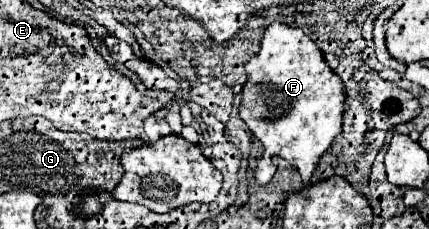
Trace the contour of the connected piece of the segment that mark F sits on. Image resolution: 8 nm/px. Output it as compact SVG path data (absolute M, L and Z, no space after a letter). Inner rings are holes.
M270 23L264 29L264 37L260 43L260 51L246 63L248 81L242 87L242 101L240 101L240 117L252 131L256 139L264 145L264 153L284 157L290 161L298 171L304 183L308 183L312 171L316 169L320 157L332 145L332 141L342 133L342 115L346 109L346 89L342 79L328 67L324 61L324 53L318 45L306 37L300 29L284 25L284 23Z

